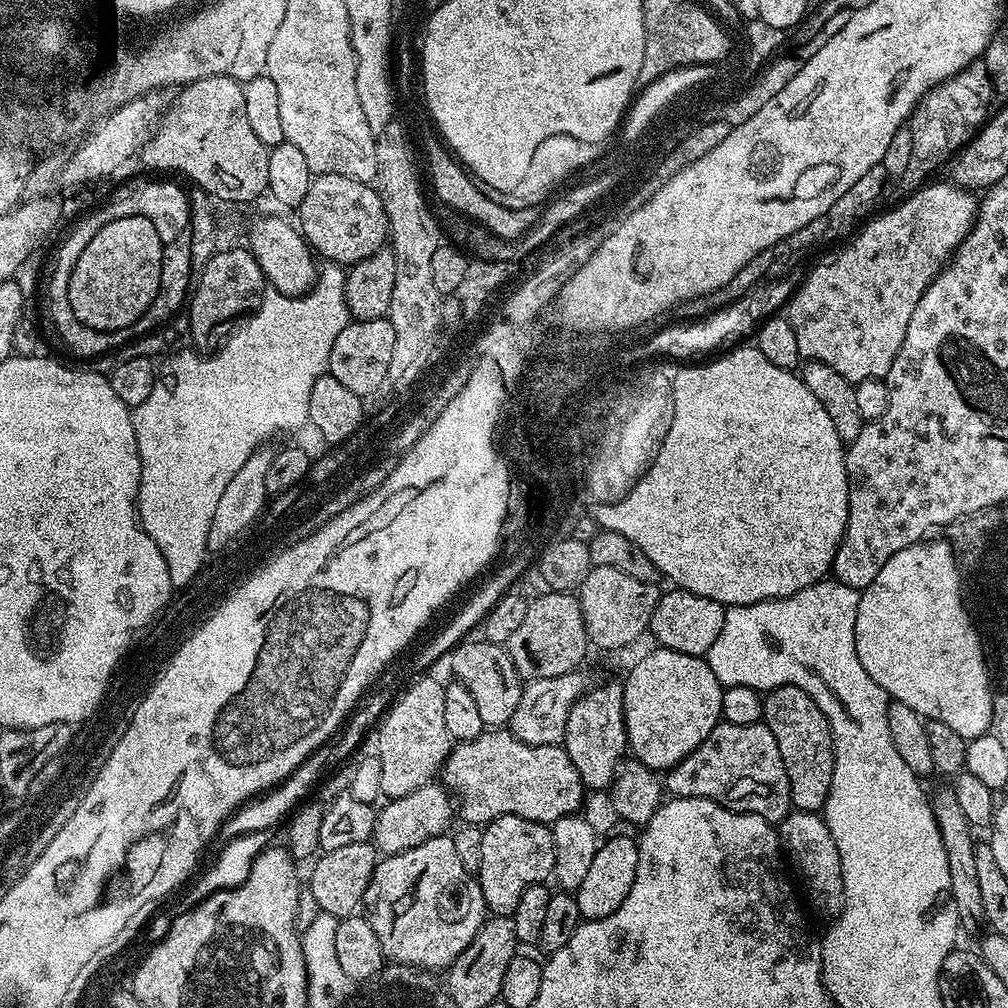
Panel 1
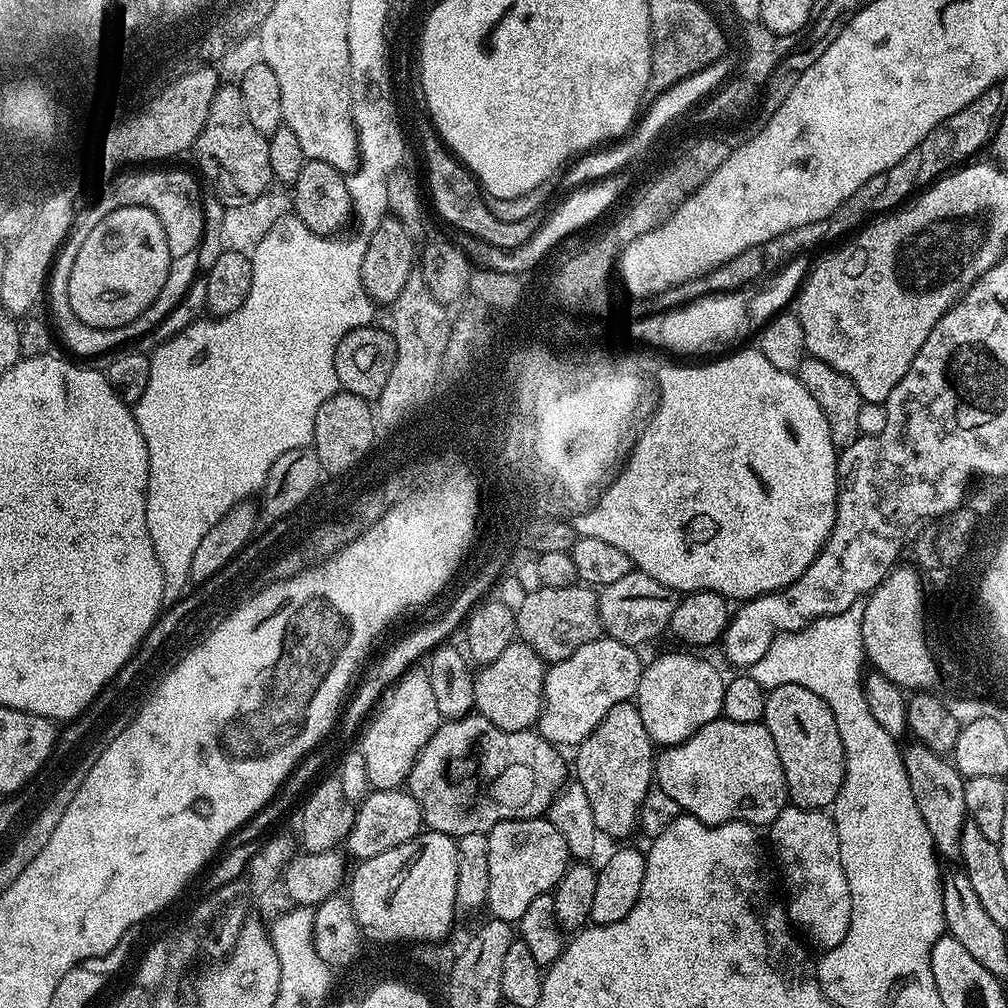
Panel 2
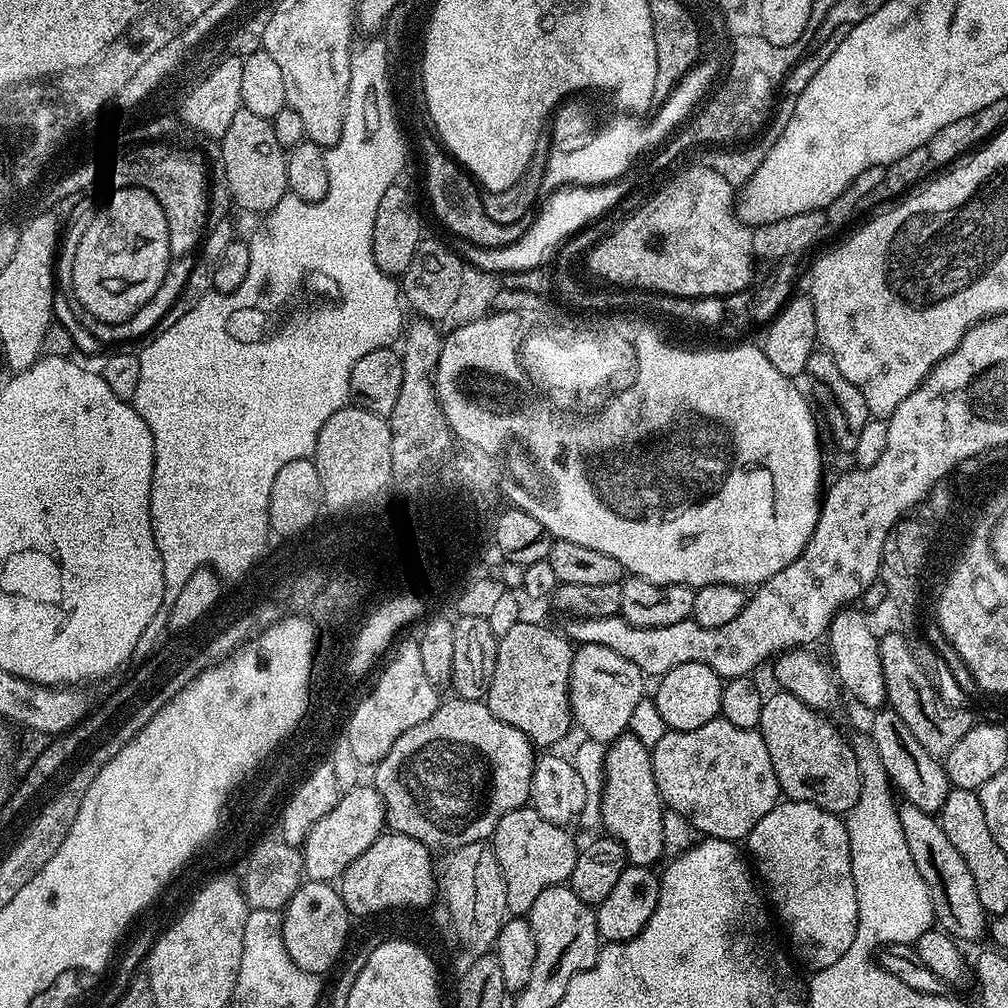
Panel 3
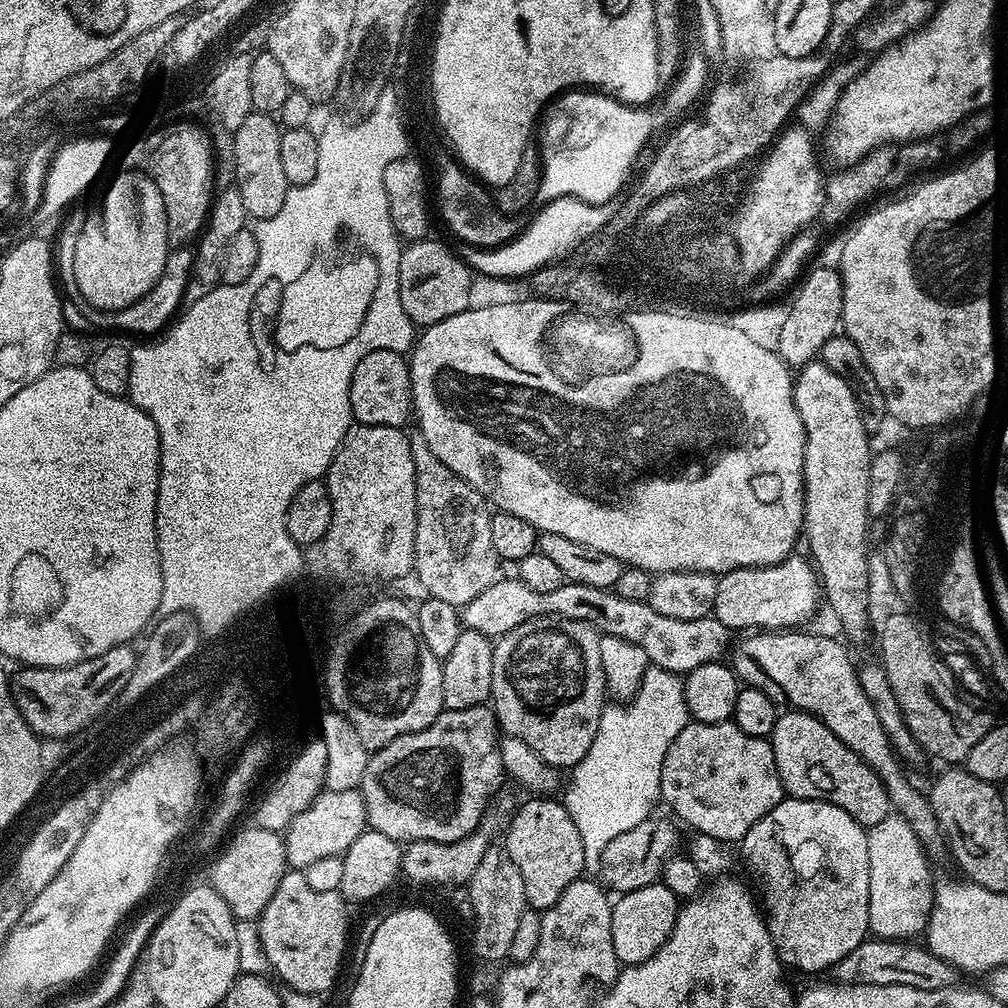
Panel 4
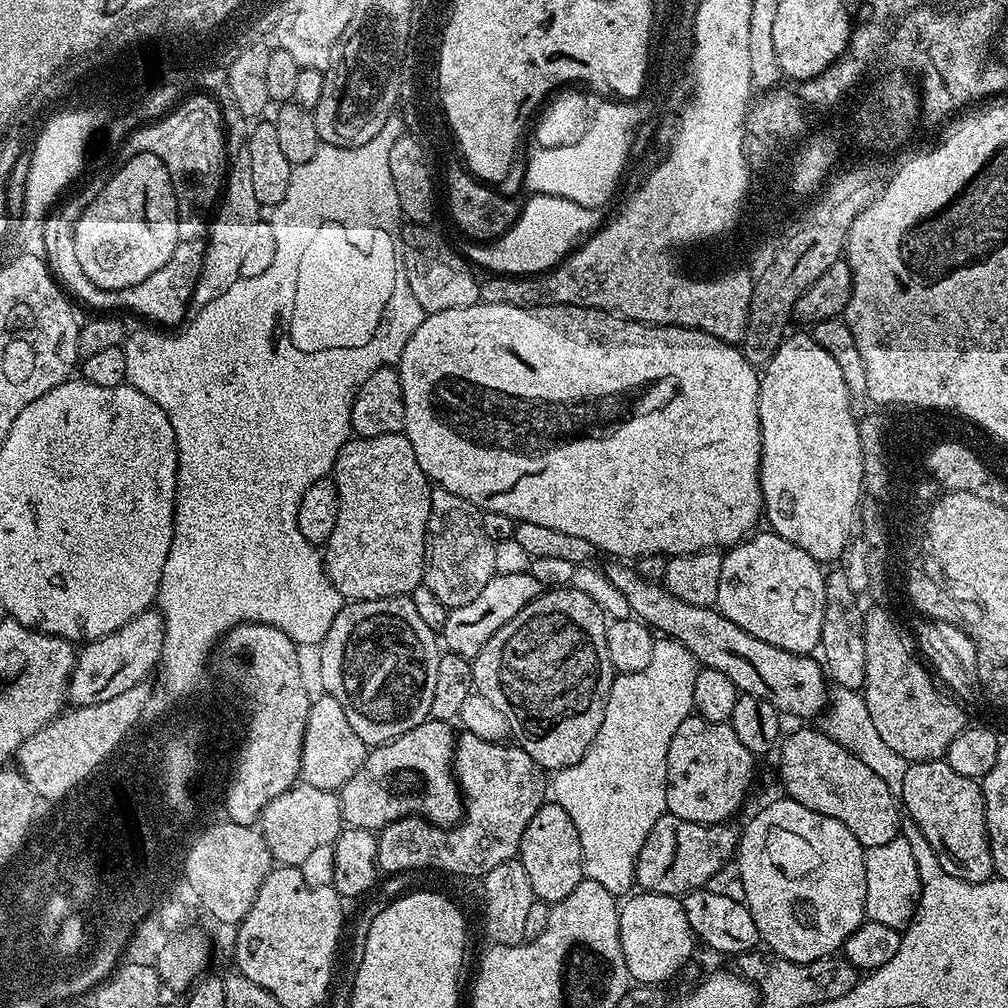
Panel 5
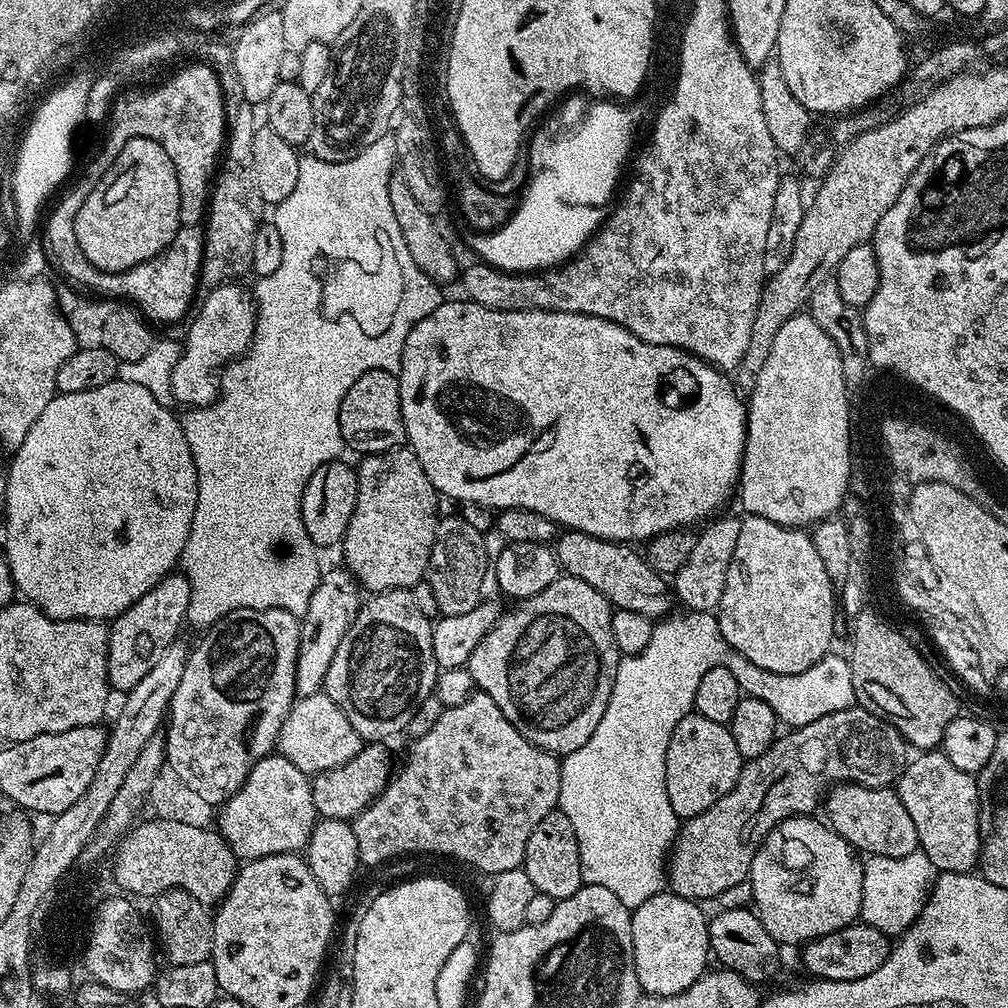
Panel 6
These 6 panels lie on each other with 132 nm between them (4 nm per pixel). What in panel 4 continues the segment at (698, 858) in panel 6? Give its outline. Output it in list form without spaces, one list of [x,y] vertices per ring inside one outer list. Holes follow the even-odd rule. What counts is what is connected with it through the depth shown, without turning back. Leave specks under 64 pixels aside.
[[[649,818],[638,826],[634,826],[634,830],[626,830],[626,834],[618,834],[618,838],[606,842],[606,846],[598,852],[600,856],[599,883],[616,894],[657,883],[661,879],[665,860],[675,853],[672,851],[676,848],[675,826],[677,825],[671,819],[668,820],[659,824],[656,818]]]

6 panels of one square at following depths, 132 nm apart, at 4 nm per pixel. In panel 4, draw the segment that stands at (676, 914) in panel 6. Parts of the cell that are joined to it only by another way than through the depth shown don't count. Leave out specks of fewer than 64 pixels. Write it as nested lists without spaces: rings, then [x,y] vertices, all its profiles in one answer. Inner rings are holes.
[[[662,882],[647,884],[615,897],[610,918],[610,938],[621,965],[641,964],[664,944],[676,921],[678,897]]]

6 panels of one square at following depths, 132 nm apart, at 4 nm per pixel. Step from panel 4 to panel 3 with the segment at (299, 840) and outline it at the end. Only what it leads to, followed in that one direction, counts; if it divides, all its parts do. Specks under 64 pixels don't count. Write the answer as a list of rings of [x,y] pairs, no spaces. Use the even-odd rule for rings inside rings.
[[[361,782],[355,788],[349,788],[341,795],[340,801],[325,814],[321,820],[314,822],[314,830],[310,830],[302,845],[304,858],[304,874],[309,880],[325,882],[339,881],[350,862],[358,858],[358,854],[366,854],[370,846],[386,831],[386,813],[384,803],[371,783]]]

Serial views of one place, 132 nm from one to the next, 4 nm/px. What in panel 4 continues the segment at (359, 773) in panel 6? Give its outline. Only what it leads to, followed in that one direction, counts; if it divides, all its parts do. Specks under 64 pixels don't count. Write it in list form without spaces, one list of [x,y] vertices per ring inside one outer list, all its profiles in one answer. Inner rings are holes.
[[[487,707],[444,710],[421,732],[402,734],[369,755],[358,791],[364,800],[367,827],[397,842],[429,840],[458,842],[480,824],[490,797],[501,787],[502,765],[498,747],[498,721]]]

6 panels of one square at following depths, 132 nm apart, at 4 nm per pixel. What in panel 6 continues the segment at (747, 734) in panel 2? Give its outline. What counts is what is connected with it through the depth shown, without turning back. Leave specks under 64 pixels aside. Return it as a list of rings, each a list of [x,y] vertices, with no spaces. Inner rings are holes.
[[[695,714],[684,716],[682,722],[674,726],[674,734],[670,734],[670,746],[664,759],[666,794],[670,794],[674,814],[681,818],[697,816],[714,806],[718,798],[736,788],[738,774],[745,763],[744,757],[738,754],[729,725],[710,722],[710,718]]]

